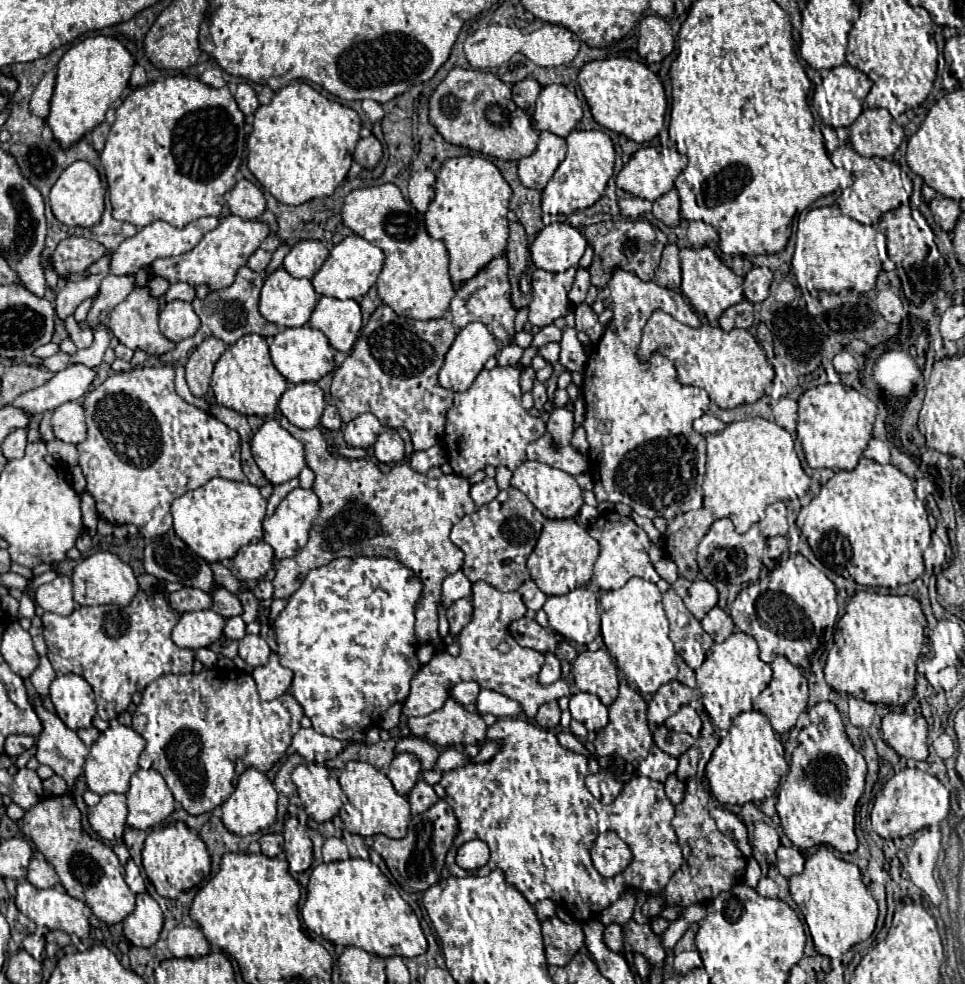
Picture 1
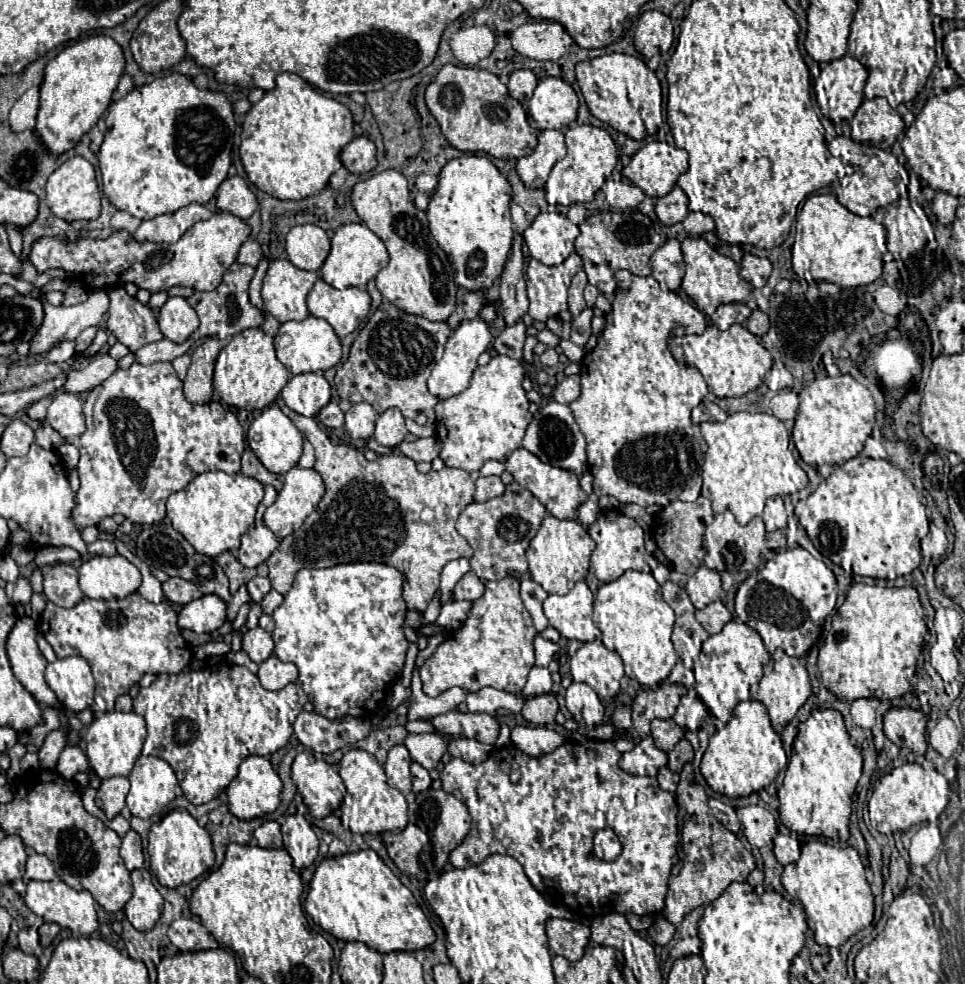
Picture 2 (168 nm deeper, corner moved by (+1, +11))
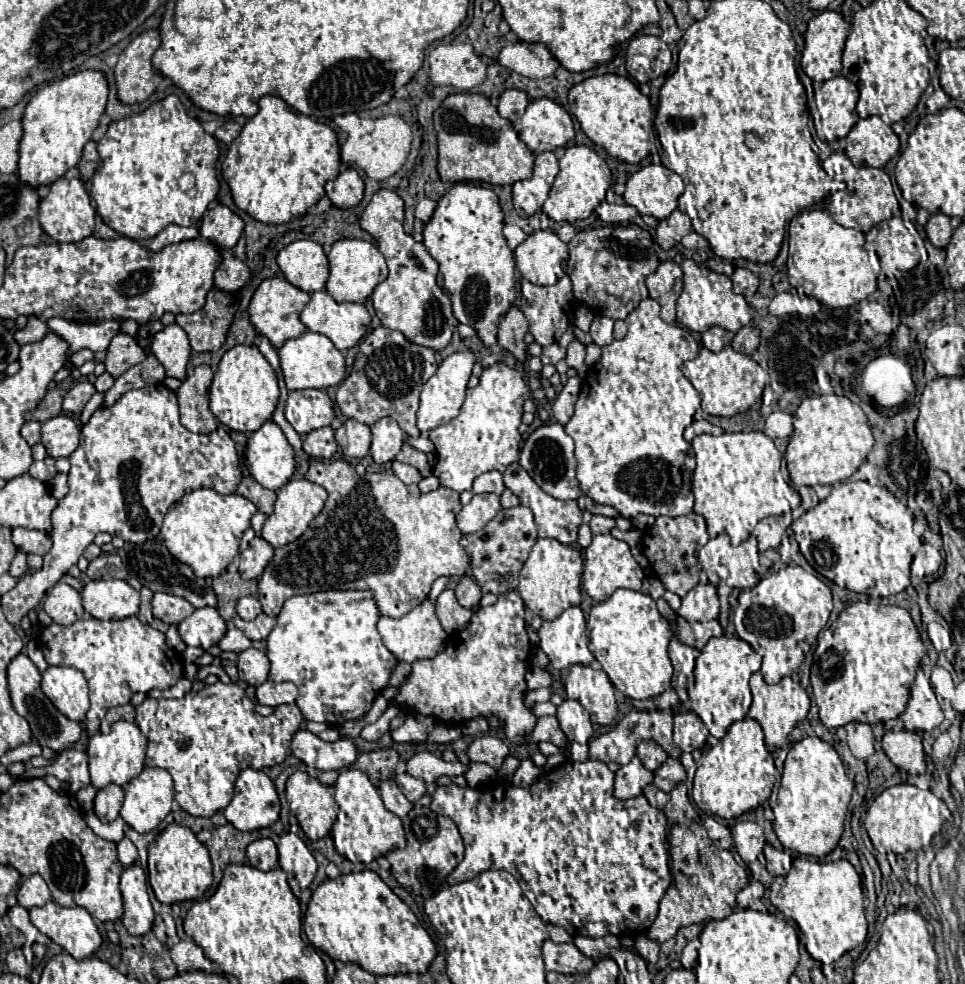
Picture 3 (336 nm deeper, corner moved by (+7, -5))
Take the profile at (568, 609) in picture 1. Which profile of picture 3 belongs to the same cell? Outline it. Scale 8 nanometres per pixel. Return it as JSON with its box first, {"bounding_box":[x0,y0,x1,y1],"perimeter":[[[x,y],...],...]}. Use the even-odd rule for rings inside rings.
{"bounding_box":[539,606,593,668],"perimeter":[[[579,606],[567,608],[555,620],[545,620],[539,628],[539,638],[539,646],[549,656],[553,668],[593,662],[593,654],[587,648],[585,616]]]}

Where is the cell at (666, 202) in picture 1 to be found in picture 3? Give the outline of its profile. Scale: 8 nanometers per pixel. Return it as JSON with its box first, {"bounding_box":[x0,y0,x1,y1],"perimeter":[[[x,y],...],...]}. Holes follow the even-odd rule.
{"bounding_box":[657,210,691,250],"perimeter":[[[673,210],[673,214],[665,220],[659,220],[657,228],[657,244],[663,248],[663,250],[669,250],[673,248],[677,242],[681,242],[681,238],[685,234],[691,232],[691,220],[689,216],[685,216],[681,210]]]}

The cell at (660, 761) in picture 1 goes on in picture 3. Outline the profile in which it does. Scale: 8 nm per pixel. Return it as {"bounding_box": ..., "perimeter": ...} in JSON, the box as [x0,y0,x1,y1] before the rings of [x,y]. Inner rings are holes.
{"bounding_box":[615,756,653,800],"perimeter":[[[635,756],[629,764],[615,772],[615,796],[621,800],[639,796],[647,784],[653,782],[653,772],[647,770]]]}

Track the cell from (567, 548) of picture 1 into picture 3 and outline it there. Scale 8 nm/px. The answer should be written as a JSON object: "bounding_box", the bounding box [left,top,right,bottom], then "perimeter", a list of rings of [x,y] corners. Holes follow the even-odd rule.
{"bounding_box":[519,538,583,620],"perimeter":[[[539,538],[525,560],[525,566],[519,574],[519,594],[525,606],[539,614],[543,620],[557,618],[565,608],[581,602],[581,574],[583,574],[583,556],[575,546],[561,544],[555,538]]]}

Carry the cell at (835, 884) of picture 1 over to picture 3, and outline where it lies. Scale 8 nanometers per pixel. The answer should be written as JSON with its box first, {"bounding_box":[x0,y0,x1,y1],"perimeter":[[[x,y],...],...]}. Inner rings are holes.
{"bounding_box":[771,858,867,964],"perimeter":[[[795,858],[791,872],[773,880],[771,904],[797,924],[807,952],[823,964],[839,960],[867,938],[861,878],[847,860],[821,864],[809,858]]]}

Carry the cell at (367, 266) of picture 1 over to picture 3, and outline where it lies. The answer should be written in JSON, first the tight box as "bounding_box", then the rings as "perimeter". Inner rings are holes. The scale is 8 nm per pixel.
{"bounding_box":[325,238,387,302],"perimeter":[[[357,238],[337,240],[327,258],[329,278],[325,290],[335,302],[365,302],[365,298],[375,290],[375,286],[387,278],[387,262],[383,254],[377,250],[377,246],[371,242]]]}

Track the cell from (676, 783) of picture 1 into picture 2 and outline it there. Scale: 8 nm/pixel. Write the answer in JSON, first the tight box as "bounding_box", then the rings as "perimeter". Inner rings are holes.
{"bounding_box":[657,766,679,792],"perimeter":[[[663,766],[663,768],[659,768],[657,782],[659,782],[659,786],[661,786],[663,790],[675,792],[675,788],[677,788],[677,784],[679,784],[679,774],[675,774],[675,772],[671,772],[667,766]]]}

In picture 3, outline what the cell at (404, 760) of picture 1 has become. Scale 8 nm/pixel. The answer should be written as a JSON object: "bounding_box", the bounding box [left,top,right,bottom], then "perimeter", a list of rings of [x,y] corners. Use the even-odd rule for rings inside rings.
{"bounding_box":[379,778,413,818],"perimeter":[[[389,778],[389,780],[381,782],[379,790],[381,790],[381,800],[383,800],[383,804],[387,806],[387,810],[391,810],[393,814],[397,814],[399,818],[407,816],[407,812],[413,808],[413,804],[411,804],[411,802],[403,796],[403,792],[399,790],[395,778]]]}

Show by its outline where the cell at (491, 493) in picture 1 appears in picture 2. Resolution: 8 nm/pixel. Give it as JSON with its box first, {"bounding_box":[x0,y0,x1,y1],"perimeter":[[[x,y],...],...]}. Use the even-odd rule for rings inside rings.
{"bounding_box":[475,476,505,502],"perimeter":[[[487,476],[477,480],[477,492],[475,492],[475,502],[487,502],[495,496],[501,496],[505,490],[505,484],[501,482],[499,476]]]}

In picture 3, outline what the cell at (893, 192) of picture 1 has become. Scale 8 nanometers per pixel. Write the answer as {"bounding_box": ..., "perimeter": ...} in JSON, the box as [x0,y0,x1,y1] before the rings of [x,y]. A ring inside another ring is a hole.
{"bounding_box":[822,152,893,232],"perimeter":[[[843,152],[833,153],[822,162],[822,167],[828,175],[833,175],[835,180],[845,182],[843,192],[835,192],[831,195],[829,212],[835,222],[839,222],[845,228],[855,228],[861,232],[869,232],[875,224],[891,218],[893,208],[893,186],[883,168],[869,168],[869,166],[853,166],[849,158]]]}

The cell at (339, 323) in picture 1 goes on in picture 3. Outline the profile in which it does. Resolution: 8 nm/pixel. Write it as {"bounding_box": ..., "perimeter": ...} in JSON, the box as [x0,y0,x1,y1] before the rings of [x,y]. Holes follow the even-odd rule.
{"bounding_box":[301,292,369,348],"perimeter":[[[313,292],[301,312],[301,322],[311,332],[327,336],[335,348],[353,348],[369,328],[369,314],[363,304],[335,302],[327,292]]]}

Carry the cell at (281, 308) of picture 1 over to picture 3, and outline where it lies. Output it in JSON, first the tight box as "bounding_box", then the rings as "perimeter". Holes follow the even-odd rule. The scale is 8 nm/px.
{"bounding_box":[249,276,309,348],"perimeter":[[[273,276],[273,278],[263,280],[261,286],[255,290],[251,304],[249,304],[249,316],[251,316],[251,322],[257,330],[257,334],[267,336],[275,348],[281,348],[285,344],[285,340],[299,338],[307,330],[303,326],[303,322],[299,320],[299,314],[307,302],[309,302],[307,292],[295,288],[283,276]]]}

